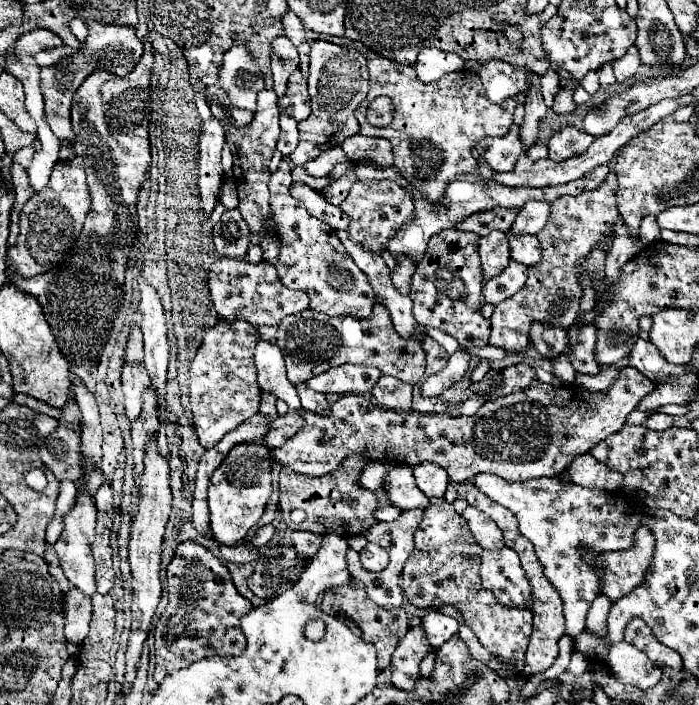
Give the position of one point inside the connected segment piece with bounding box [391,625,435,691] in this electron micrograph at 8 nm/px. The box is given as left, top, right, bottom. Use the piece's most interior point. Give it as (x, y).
(413, 647)

